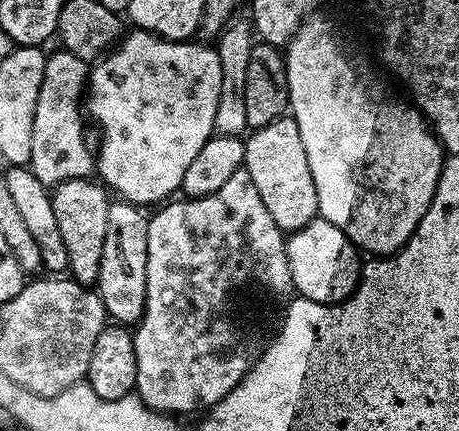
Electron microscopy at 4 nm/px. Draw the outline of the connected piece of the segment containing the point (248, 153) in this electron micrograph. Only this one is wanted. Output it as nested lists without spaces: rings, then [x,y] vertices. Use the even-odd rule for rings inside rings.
[[[282,117],[271,121],[271,125],[256,128],[245,139],[243,169],[251,173],[251,181],[255,181],[255,189],[259,189],[263,206],[267,208],[267,213],[271,213],[271,221],[275,221],[275,225],[282,233],[303,229],[303,225],[318,218],[315,181],[311,181],[311,165],[307,165],[307,149],[303,149],[303,137],[299,137],[299,125],[293,118]]]

